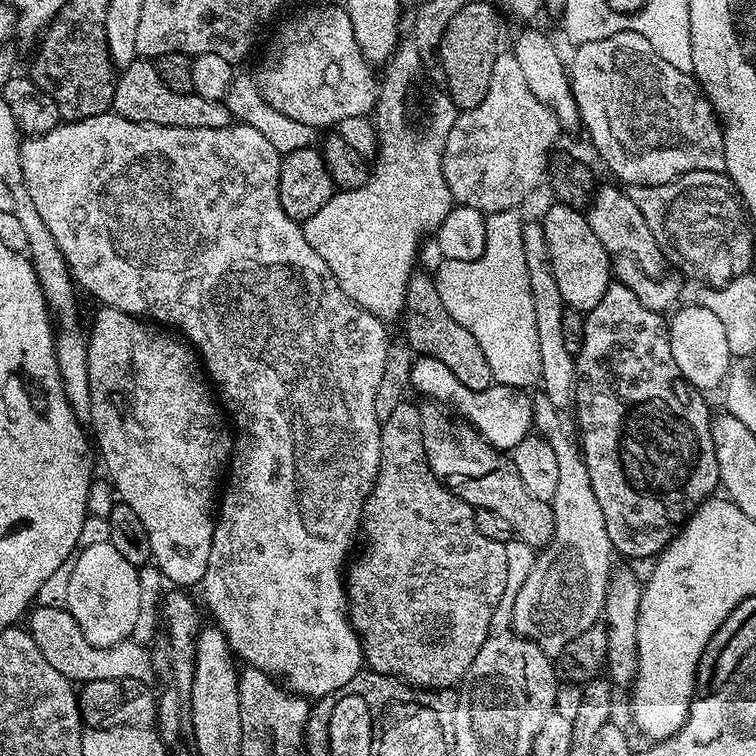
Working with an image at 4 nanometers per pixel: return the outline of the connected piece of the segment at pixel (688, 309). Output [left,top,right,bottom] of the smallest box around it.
[668,302,734,388]

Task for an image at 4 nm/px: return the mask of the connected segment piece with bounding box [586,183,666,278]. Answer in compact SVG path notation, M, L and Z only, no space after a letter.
M601 183L597 187L592 203L586 209L590 230L594 230L598 242L602 242L604 249L613 257L629 256L634 258L634 262L638 262L638 266L642 266L642 270L646 270L648 277L663 277L666 272L664 269L666 257L658 246L654 234L650 234L650 226L646 226L646 218L642 218L642 210L634 206L631 195L623 187L612 184Z

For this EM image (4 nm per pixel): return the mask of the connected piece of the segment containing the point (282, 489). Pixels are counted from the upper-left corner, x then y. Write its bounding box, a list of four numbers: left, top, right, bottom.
[20,110,390,696]

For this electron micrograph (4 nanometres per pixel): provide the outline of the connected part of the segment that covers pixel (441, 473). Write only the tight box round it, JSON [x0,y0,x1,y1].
[419,402,554,550]

